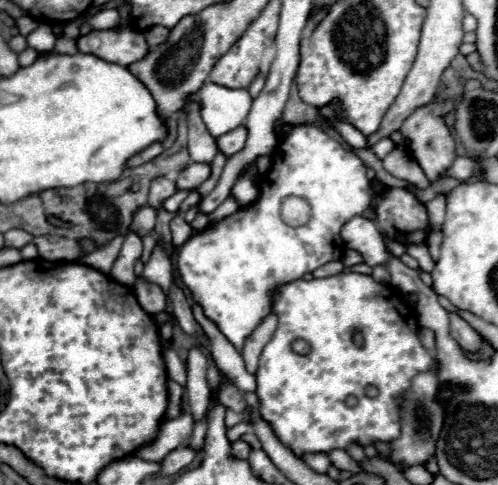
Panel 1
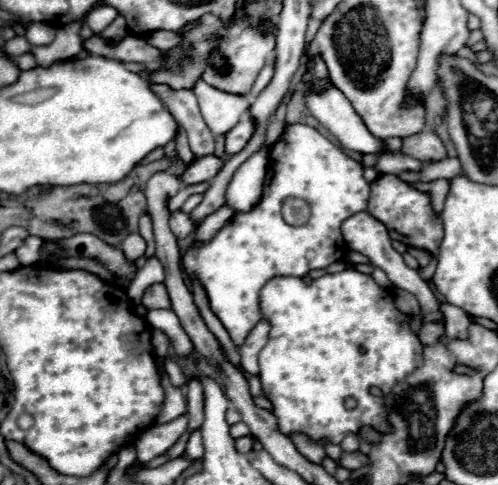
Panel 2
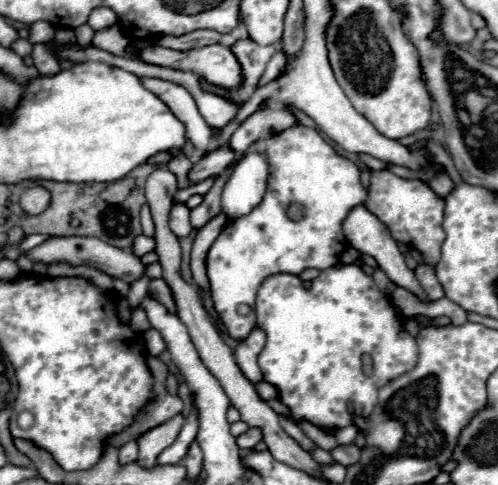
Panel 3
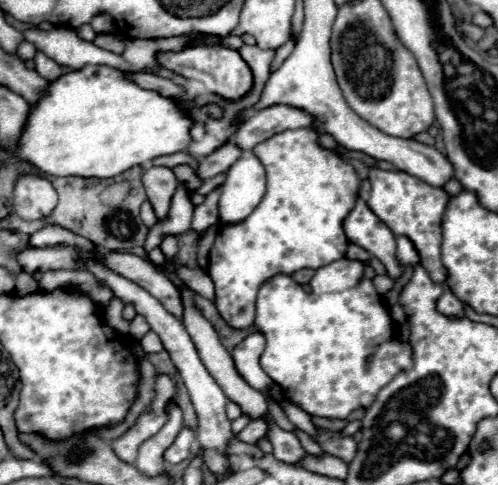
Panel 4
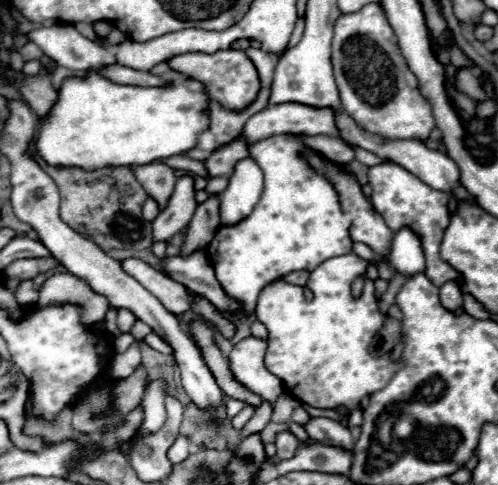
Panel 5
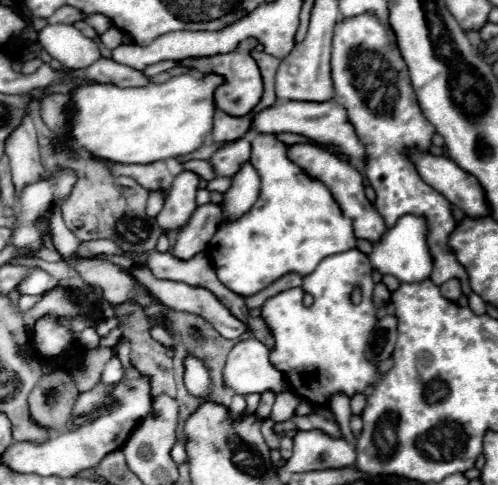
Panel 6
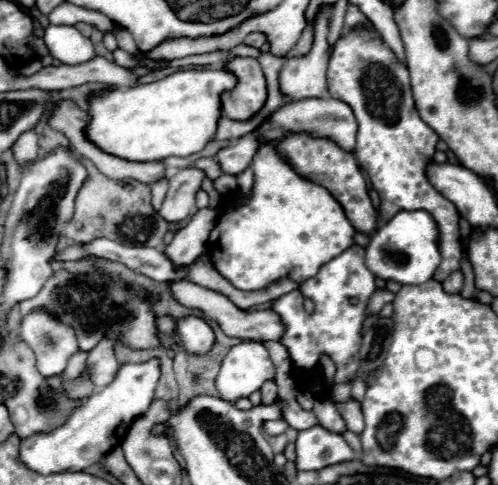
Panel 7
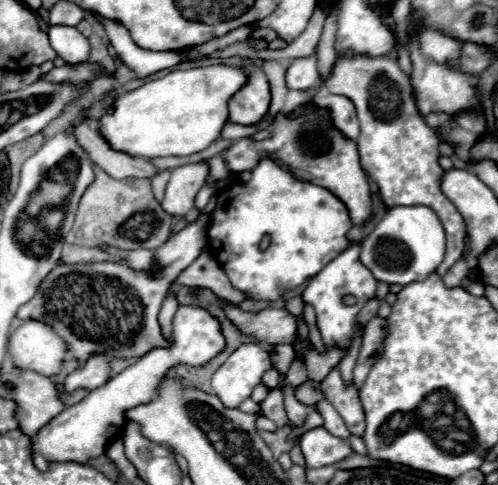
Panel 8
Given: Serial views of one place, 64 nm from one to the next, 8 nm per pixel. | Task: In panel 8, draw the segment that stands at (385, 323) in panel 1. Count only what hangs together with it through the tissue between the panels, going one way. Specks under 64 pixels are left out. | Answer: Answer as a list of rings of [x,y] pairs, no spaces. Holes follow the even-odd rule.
[[[352,244],[350,248],[346,248],[340,256],[336,256],[330,264],[326,264],[306,286],[300,302],[298,298],[288,300],[286,310],[290,314],[294,314],[298,318],[298,334],[300,334],[300,342],[294,346],[296,356],[300,356],[300,350],[310,345],[308,340],[308,325],[303,318],[303,304],[312,304],[316,310],[316,320],[318,320],[318,328],[322,334],[322,340],[328,348],[332,346],[344,346],[348,348],[352,342],[352,334],[354,334],[354,326],[356,326],[356,314],[360,312],[360,308],[376,296],[376,284],[378,280],[372,276],[372,272],[368,272],[368,268],[364,268],[364,264],[360,264],[360,246]],[[352,294],[356,298],[356,304],[346,306],[342,304],[342,296]]]

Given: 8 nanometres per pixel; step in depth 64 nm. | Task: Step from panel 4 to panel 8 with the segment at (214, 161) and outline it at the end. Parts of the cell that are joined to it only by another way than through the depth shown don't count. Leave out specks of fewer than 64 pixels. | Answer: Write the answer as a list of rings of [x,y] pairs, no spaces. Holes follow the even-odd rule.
[[[302,102],[298,104],[298,108],[288,112],[288,122],[282,120],[274,128],[270,144],[268,144],[268,138],[260,142],[252,138],[242,138],[234,142],[230,150],[224,154],[228,170],[238,174],[244,170],[256,168],[256,164],[264,158],[274,160],[278,166],[288,170],[298,180],[306,180],[306,182],[328,188],[348,206],[350,220],[354,224],[362,224],[370,218],[370,212],[372,212],[370,184],[368,184],[364,168],[360,166],[358,146],[354,140],[348,140],[338,128],[334,128],[328,110],[320,110],[312,106],[310,102]]]

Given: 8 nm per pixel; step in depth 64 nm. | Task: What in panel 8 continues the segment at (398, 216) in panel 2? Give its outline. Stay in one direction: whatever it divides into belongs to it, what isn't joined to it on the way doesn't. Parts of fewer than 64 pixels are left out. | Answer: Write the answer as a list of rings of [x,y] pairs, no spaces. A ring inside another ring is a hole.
[[[342,58],[336,60],[332,76],[326,80],[326,88],[332,94],[348,96],[358,112],[360,120],[360,162],[362,168],[374,178],[380,188],[382,200],[388,208],[392,206],[414,206],[422,204],[432,208],[444,224],[446,230],[446,256],[438,266],[438,274],[444,276],[450,266],[464,254],[466,224],[456,206],[442,194],[440,180],[444,170],[438,164],[438,136],[426,126],[416,110],[410,96],[410,80],[398,68],[396,58]]]

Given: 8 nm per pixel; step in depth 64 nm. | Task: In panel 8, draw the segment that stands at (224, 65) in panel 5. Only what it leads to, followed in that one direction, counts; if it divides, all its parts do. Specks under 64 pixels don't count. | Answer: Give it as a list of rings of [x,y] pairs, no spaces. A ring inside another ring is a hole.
[[[244,68],[248,74],[248,84],[230,98],[230,122],[254,126],[266,114],[270,106],[270,88],[264,72],[260,68]]]

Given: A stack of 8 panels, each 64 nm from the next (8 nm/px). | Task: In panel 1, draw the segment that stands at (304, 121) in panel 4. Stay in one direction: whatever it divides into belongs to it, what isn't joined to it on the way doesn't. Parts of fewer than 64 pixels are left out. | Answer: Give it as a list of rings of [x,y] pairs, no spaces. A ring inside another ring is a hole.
[[[242,124],[242,126],[238,126],[236,130],[230,130],[228,134],[220,136],[220,138],[218,138],[218,148],[220,148],[226,156],[232,156],[232,154],[236,154],[238,150],[244,148],[246,136],[248,136],[248,130],[246,130],[246,126]]]

